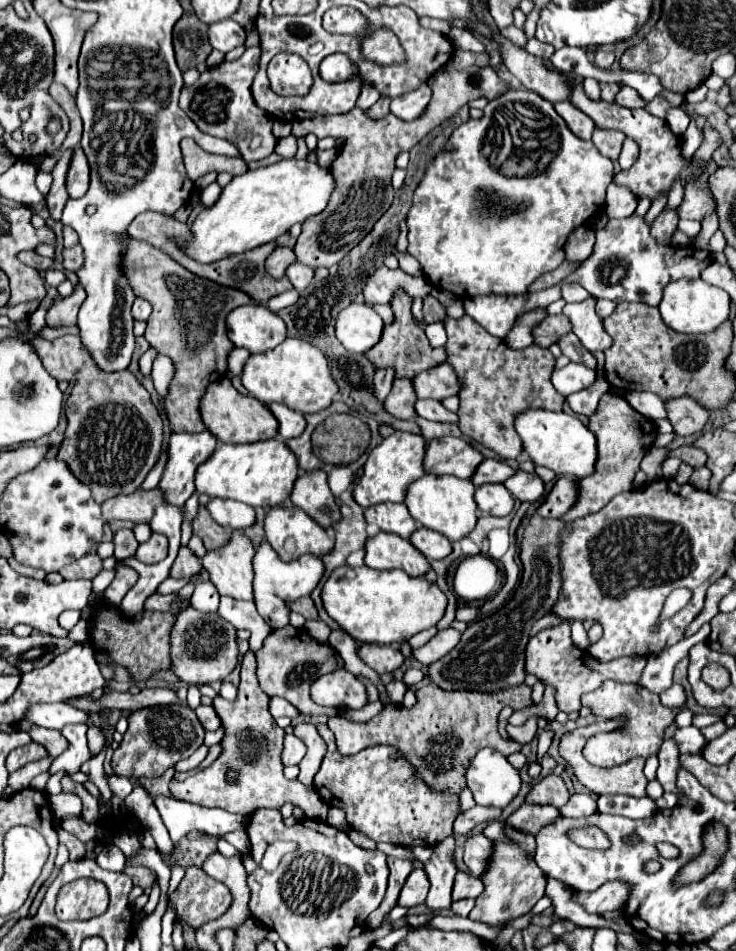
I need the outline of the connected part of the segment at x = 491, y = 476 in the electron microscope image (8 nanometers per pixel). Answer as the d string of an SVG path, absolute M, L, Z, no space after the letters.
M485 459L475 475L471 477L475 487L481 487L485 483L505 483L505 479L509 479L509 475L515 475L515 469L509 467L505 461L497 461L497 459Z

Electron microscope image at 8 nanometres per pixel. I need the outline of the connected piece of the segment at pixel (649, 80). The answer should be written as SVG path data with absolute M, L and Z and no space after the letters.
M607 71L609 73L609 81L611 83L625 83L633 89L637 89L637 93L647 102L653 97L657 97L657 93L663 89L659 79L653 75L643 75L643 73L629 73L629 71Z

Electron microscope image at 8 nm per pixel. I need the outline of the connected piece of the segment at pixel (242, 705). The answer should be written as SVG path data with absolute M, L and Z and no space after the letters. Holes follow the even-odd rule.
M249 651L243 657L241 663L241 683L239 693L235 701L227 701L221 695L213 699L213 707L221 719L223 727L223 739L221 739L221 755L217 761L213 761L207 769L195 773L193 777L187 777L185 781L171 781L169 791L175 799L199 803L205 807L219 807L229 813L241 813L247 815L255 811L257 807L281 807L283 803L291 801L293 805L301 807L309 819L325 821L327 819L327 803L321 803L321 797L317 791L305 789L301 781L289 781L283 775L283 763L281 763L281 751L283 751L283 737L285 731L275 723L275 719L269 715L269 697L261 691L257 677L255 677L255 655ZM229 767L237 771L237 777L233 783L227 781Z

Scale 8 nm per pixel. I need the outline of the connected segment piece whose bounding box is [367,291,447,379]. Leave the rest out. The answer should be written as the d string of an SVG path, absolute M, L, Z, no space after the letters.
M399 291L391 303L393 311L395 311L395 321L391 325L385 325L381 341L367 351L369 361L379 369L379 367L395 367L397 369L397 377L409 377L413 379L417 373L427 371L435 365L441 365L447 361L445 349L443 347L431 347L423 329L417 327L417 323L413 321L411 315L411 297L405 295L403 291Z

